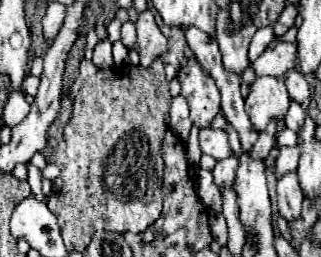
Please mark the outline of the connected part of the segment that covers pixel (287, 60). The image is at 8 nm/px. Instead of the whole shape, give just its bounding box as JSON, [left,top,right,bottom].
[252,43,296,77]

